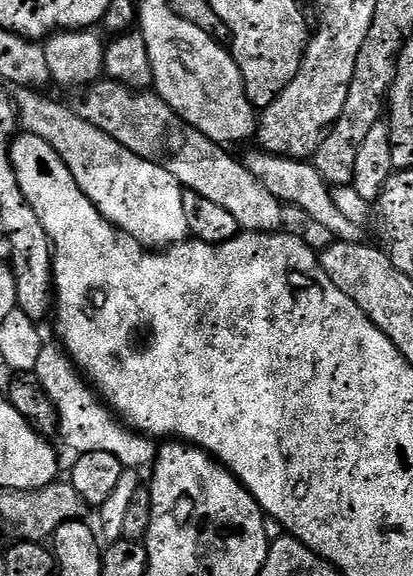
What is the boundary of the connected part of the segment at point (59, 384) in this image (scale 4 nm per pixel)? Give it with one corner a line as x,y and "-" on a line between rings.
50,344
43,345
40,360
36,364
33,373
36,375
36,381
44,388
44,392
48,392
52,404
56,404
58,409
58,434
60,439
62,438
63,444
68,449
74,450
75,455
87,454
88,452
108,452
110,455
116,456
116,460
120,460
120,464
124,468
141,471
142,466
146,466
145,468
153,467
154,460
158,457
158,446
147,435
139,434
119,421
109,405
100,400
95,387
83,377
78,367
68,357
65,349
58,347
57,350
56,347
50,346

